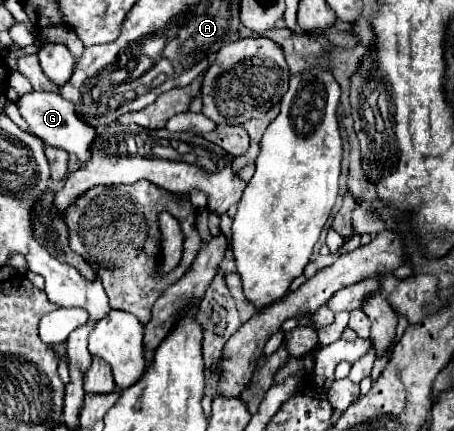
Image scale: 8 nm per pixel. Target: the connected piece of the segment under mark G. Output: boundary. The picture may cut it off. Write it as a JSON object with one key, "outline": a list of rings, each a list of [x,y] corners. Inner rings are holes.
{"outline":[[[31,91],[31,93],[25,93],[23,97],[17,99],[17,107],[19,107],[21,117],[31,127],[31,133],[41,137],[47,145],[65,149],[67,153],[75,153],[79,161],[87,161],[89,159],[89,147],[91,147],[91,143],[95,139],[95,129],[85,125],[75,115],[75,105],[71,101],[63,99],[55,91],[53,93],[51,91]]]}

